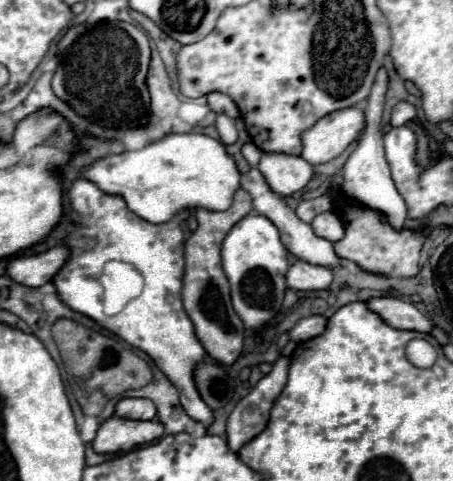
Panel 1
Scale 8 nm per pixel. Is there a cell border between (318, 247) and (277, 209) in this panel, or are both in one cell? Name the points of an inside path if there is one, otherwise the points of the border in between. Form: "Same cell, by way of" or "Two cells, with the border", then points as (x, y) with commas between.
Same cell, by way of (297, 233)

